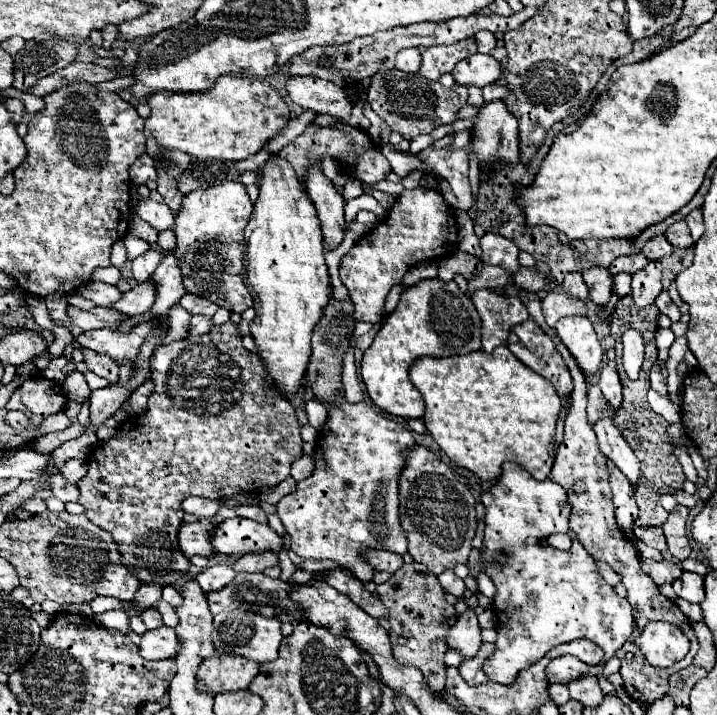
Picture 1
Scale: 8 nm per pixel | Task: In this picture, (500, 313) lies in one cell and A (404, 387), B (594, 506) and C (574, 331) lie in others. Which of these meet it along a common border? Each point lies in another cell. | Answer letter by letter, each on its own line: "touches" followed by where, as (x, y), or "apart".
A: touches (479, 318)
B: touches (523, 304)
C: apart

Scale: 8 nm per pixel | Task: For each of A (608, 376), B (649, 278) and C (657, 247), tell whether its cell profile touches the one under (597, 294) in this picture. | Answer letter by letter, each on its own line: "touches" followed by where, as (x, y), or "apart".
A: apart
B: apart
C: apart

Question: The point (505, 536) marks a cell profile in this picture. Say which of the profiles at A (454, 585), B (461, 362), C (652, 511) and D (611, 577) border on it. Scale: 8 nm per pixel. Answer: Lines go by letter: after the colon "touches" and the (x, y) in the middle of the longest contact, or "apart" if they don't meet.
A: apart
B: touches (523, 468)
C: apart
D: touches (602, 576)

